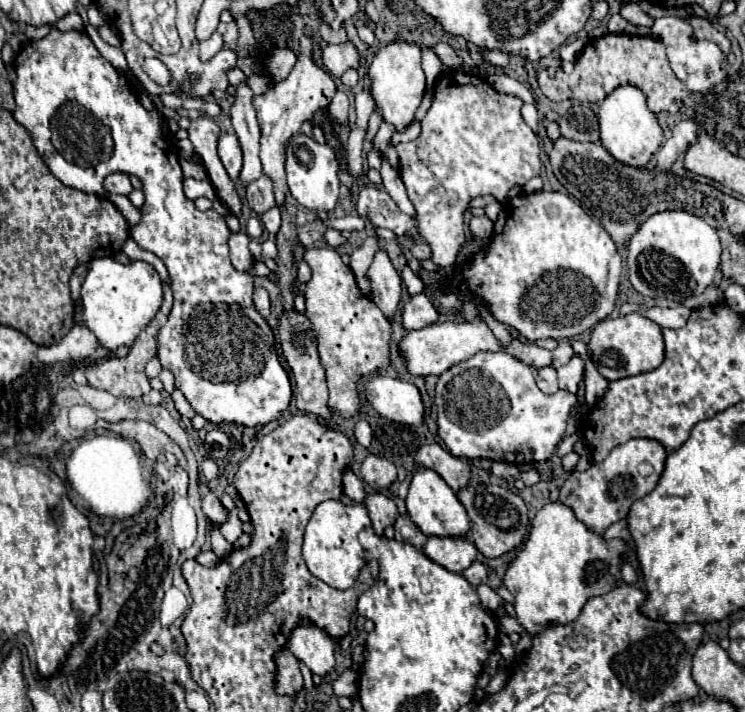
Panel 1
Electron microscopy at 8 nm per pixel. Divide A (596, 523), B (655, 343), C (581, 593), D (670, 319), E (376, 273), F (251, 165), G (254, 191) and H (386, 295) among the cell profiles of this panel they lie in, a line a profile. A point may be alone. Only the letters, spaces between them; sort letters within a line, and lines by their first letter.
A
B
C
D
E H
F
G

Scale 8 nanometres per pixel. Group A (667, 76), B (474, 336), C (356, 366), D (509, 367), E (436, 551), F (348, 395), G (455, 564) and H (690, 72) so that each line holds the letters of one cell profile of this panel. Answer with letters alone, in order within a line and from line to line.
A
B
C F
D
E G
H

